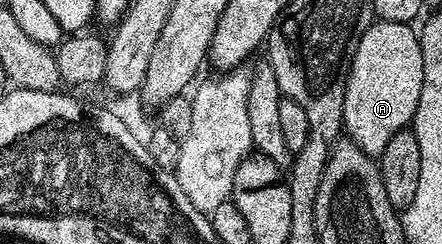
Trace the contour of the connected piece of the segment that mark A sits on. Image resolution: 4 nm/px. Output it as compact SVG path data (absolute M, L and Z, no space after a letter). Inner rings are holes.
M372 21L361 37L347 74L345 105L343 106L343 131L366 155L378 157L385 145L399 130L414 120L423 84L423 58L416 28L410 23Z

